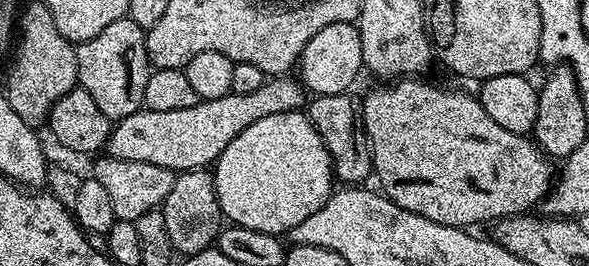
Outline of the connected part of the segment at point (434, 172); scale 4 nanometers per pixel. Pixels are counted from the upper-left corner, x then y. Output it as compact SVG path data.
M398 79L393 83L386 83L383 89L374 89L370 94L362 97L362 118L366 134L370 140L370 154L374 160L373 176L378 177L381 192L392 203L396 203L404 211L412 211L416 215L424 215L424 219L432 219L432 223L441 225L456 225L459 227L474 227L477 221L497 222L503 217L512 217L525 214L530 209L537 206L546 198L546 194L552 188L552 178L555 176L556 169L553 169L551 158L547 157L537 144L529 136L512 131L504 131L500 123L494 122L488 116L488 111L484 111L482 102L477 96L461 93L458 89L445 89L442 85L433 85L426 79Z

